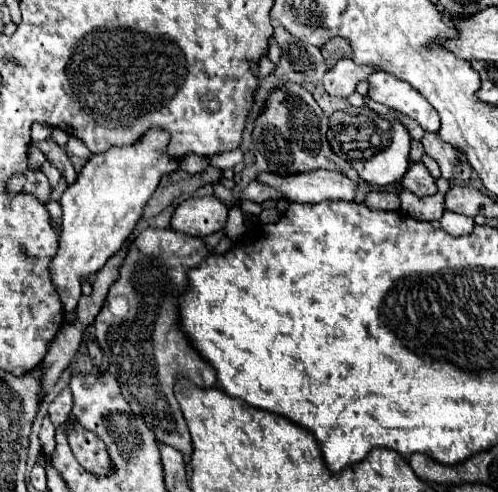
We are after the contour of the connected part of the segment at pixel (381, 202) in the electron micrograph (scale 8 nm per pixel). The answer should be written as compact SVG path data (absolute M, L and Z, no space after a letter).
M370 191L364 199L364 203L370 207L370 209L400 209L400 197L398 193L390 193L390 191Z

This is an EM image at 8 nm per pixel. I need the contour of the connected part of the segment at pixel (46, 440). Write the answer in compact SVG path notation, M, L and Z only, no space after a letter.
M48 417L44 419L42 431L40 431L40 443L42 443L42 453L50 457L56 447L56 441L54 441L54 425L48 421Z

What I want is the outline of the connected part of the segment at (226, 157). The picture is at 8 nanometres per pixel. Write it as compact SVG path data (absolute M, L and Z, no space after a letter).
M237 148L235 150L216 154L210 158L210 164L219 169L233 168L236 164L243 160L242 151Z

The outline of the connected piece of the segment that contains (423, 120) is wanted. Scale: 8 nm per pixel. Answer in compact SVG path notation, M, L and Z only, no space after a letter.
M374 71L368 77L368 97L418 121L426 133L438 133L440 119L436 109L432 109L432 105L406 81L400 81L384 71Z

